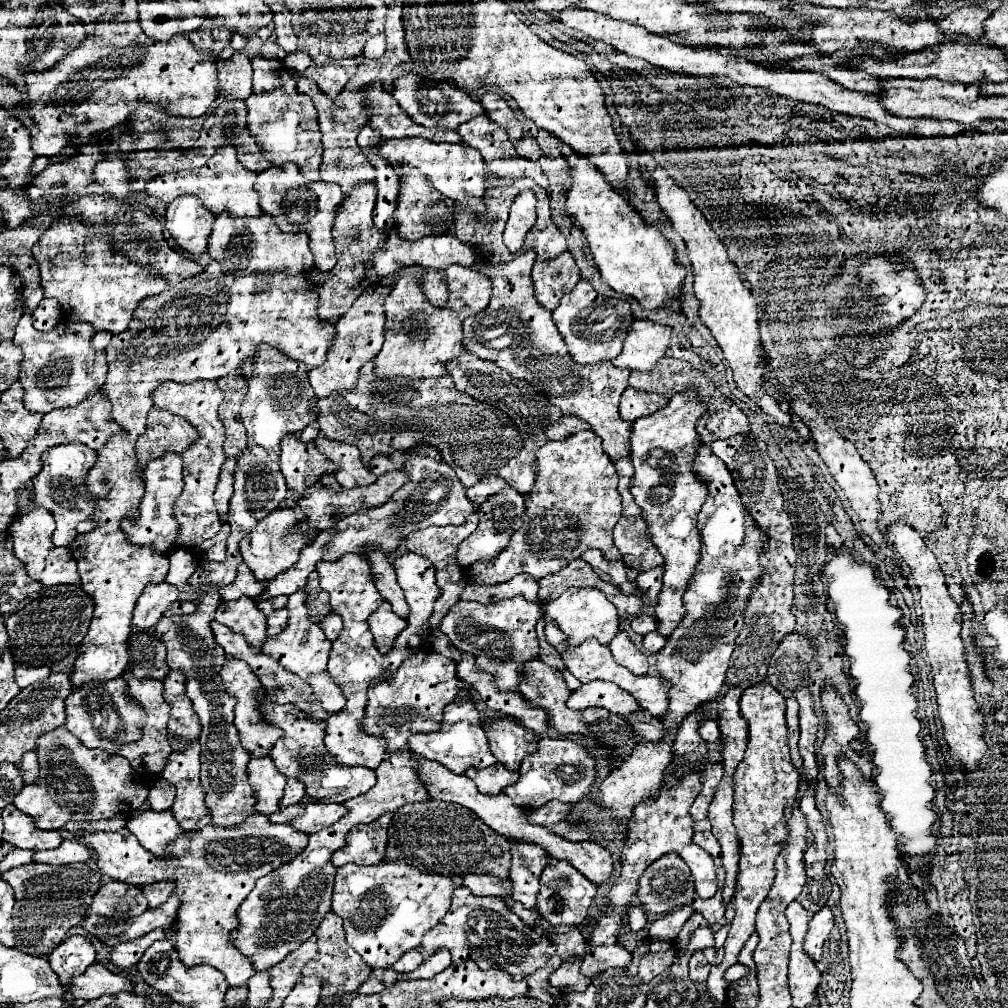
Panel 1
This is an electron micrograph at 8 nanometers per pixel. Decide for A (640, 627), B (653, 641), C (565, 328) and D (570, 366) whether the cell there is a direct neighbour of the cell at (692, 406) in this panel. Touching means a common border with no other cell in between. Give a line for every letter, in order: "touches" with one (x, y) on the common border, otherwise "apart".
A: touches (656, 619)
B: touches (660, 634)
C: apart
D: touches (628, 440)

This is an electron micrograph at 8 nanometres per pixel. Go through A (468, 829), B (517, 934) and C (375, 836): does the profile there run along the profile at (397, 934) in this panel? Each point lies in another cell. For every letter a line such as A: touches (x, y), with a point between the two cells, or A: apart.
A: touches (422, 868)
B: touches (428, 930)
C: touches (360, 863)

